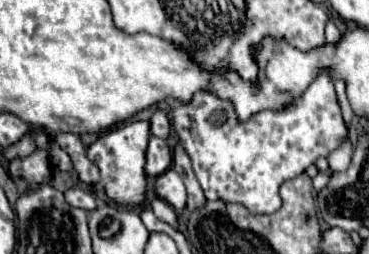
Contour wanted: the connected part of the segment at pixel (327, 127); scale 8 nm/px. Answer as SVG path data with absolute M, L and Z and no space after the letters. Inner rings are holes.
M329 69L319 71L305 93L283 109L263 109L247 121L237 119L231 101L219 99L211 91L197 91L189 103L173 101L171 125L193 161L193 171L205 197L243 203L253 213L277 211L281 207L279 187L287 179L301 175L317 157L327 157L347 137ZM217 109L227 115L221 127L213 127L207 117Z

